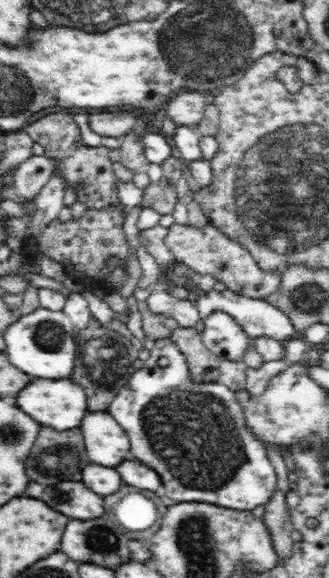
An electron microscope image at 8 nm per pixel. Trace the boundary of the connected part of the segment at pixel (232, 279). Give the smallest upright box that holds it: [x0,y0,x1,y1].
[166,221,282,300]

